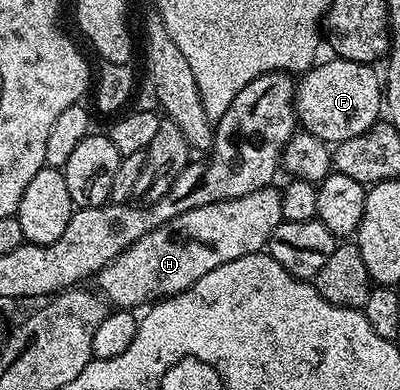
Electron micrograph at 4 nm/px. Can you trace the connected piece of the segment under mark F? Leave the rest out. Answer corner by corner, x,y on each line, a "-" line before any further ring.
320,60
295,81
295,115
306,132
317,135
322,141
338,143
369,131
380,120
384,90
380,74
375,74
371,65
330,60

